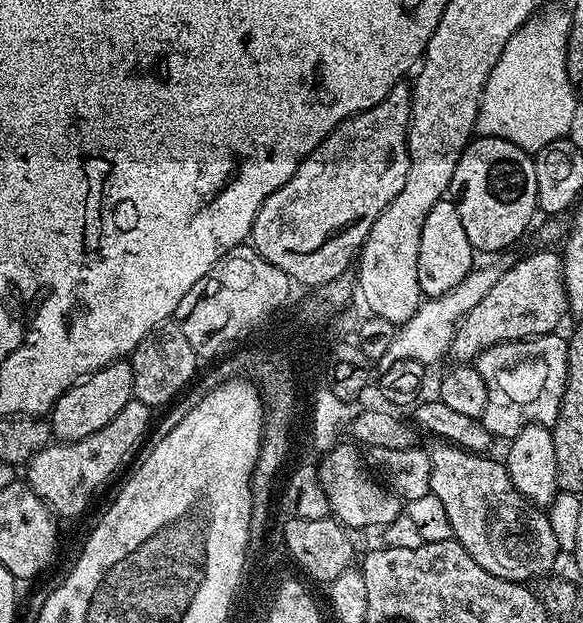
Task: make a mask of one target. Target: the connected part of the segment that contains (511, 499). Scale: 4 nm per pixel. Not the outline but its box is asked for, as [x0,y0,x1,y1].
[428,442,561,582]

